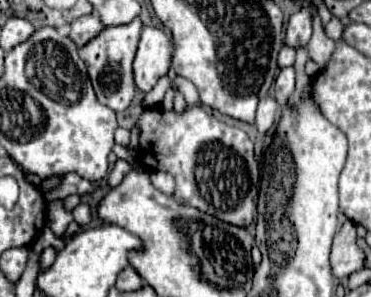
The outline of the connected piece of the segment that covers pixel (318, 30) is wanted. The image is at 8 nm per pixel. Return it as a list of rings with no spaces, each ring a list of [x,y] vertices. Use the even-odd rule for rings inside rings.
[[[316,16],[316,18],[314,18],[314,34],[312,34],[310,44],[308,44],[308,54],[310,54],[310,58],[312,58],[320,68],[324,68],[324,66],[328,64],[332,52],[334,52],[334,40],[330,40],[330,38],[324,34],[322,24],[320,24],[320,18]]]

